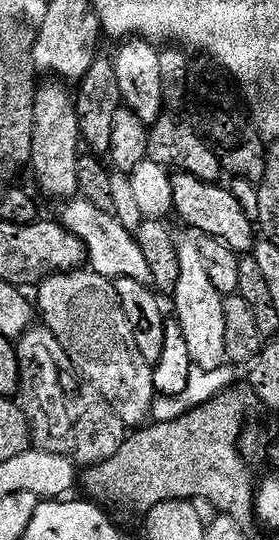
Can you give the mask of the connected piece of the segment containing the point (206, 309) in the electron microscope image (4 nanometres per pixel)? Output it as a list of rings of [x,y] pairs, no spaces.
[[[180,238],[177,246],[180,276],[177,277],[177,289],[173,296],[174,318],[181,325],[181,333],[185,333],[185,342],[189,348],[192,364],[201,369],[217,369],[227,363],[224,296],[219,295],[217,289],[213,289],[213,281],[209,281],[198,242],[194,238],[192,240]]]

